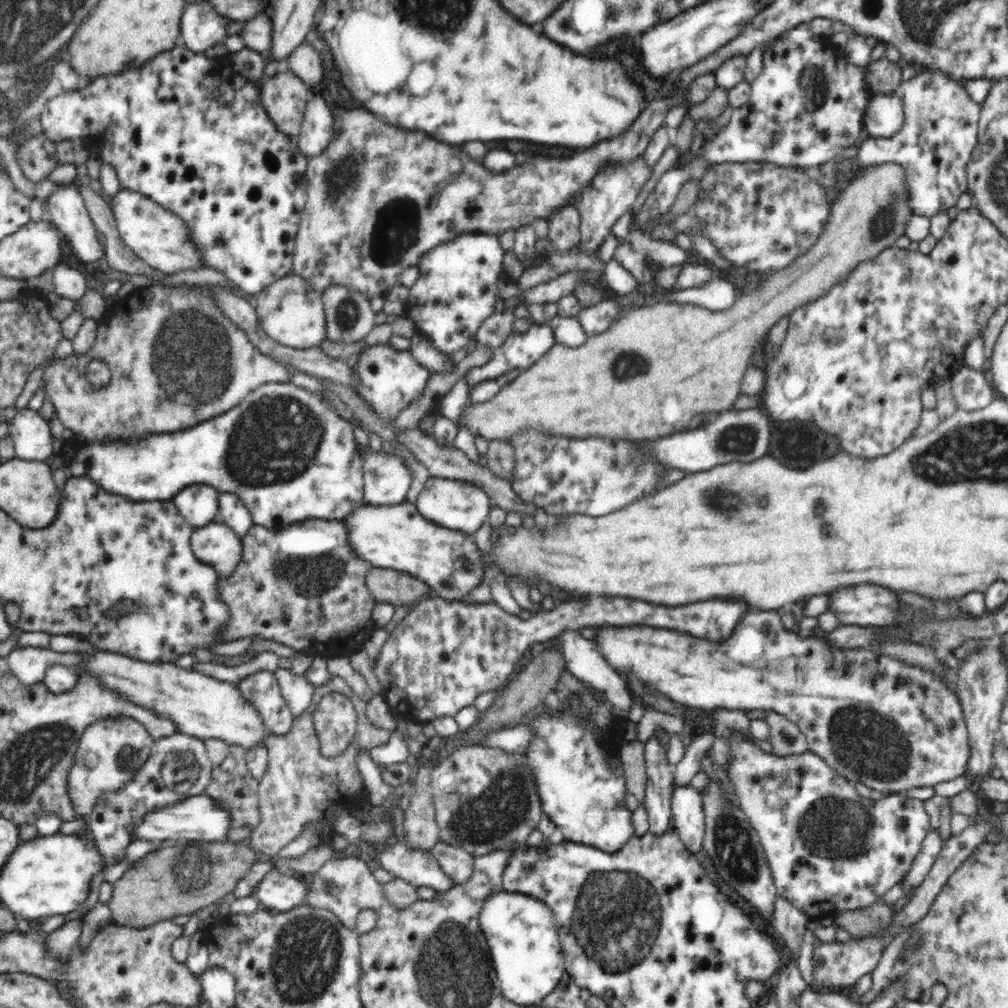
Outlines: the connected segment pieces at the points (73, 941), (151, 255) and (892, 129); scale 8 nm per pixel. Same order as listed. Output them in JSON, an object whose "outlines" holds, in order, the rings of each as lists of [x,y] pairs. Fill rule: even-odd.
{"outlines":[[[[74,919],[53,930],[46,936],[44,952],[48,951],[60,961],[67,961],[73,948],[78,945],[80,934],[82,934],[82,924],[82,920]]],[[[120,189],[112,196],[110,204],[114,213],[115,229],[119,238],[127,248],[139,256],[150,268],[165,274],[196,270],[205,266],[198,266],[198,250],[186,242],[186,226],[170,214],[170,210],[162,210],[162,206],[155,204],[150,197],[139,192]]],[[[898,92],[873,94],[865,109],[863,125],[871,138],[888,138],[902,130],[904,103]]]]}

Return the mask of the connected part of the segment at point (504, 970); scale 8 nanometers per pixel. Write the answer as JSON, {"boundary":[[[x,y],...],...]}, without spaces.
{"boundary":[[[503,890],[485,900],[479,927],[486,937],[503,996],[520,1006],[540,1006],[544,997],[558,986],[566,970],[552,909],[530,895]]]}

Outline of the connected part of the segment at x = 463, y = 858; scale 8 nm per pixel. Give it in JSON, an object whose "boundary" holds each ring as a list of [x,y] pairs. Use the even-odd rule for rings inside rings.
{"boundary":[[[438,840],[430,852],[454,884],[466,882],[473,873],[475,858],[462,847],[450,846],[449,843]]]}

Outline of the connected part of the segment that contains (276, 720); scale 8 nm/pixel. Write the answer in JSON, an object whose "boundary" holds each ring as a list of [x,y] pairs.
{"boundary":[[[258,671],[248,675],[238,682],[238,689],[242,691],[242,697],[261,713],[271,734],[283,735],[290,730],[294,717],[273,672]]]}

